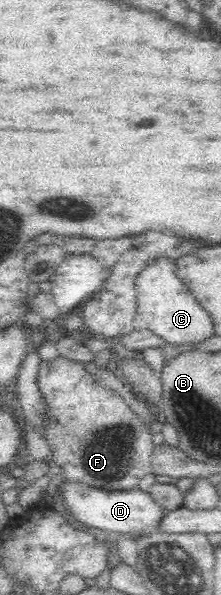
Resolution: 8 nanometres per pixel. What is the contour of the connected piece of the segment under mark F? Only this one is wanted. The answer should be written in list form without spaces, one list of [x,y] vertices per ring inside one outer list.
[[[60,356],[50,360],[49,362],[42,361],[39,365],[39,374],[37,378],[40,389],[44,394],[44,399],[46,399],[48,405],[51,407],[48,416],[47,442],[51,446],[51,451],[55,453],[54,462],[62,467],[62,472],[65,475],[65,479],[68,484],[80,484],[94,488],[100,487],[100,489],[109,491],[128,490],[133,489],[134,486],[138,486],[140,479],[142,479],[146,474],[153,473],[151,453],[154,445],[151,440],[152,434],[150,433],[149,426],[142,418],[136,415],[135,412],[129,408],[120,394],[112,392],[106,386],[101,387],[101,385],[94,384],[94,382],[92,382],[92,378],[90,378],[90,374],[84,369],[83,363],[71,362],[70,360],[64,359]]]

